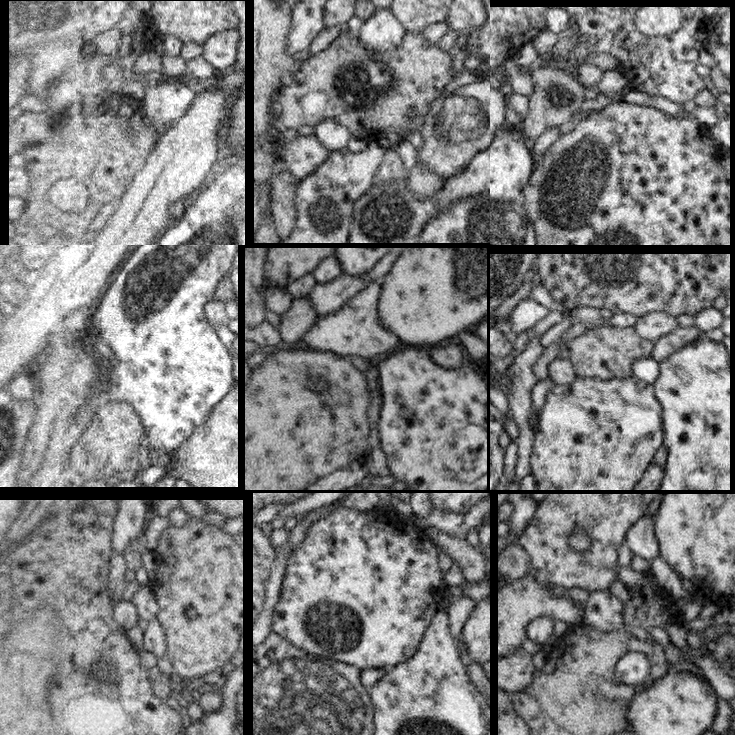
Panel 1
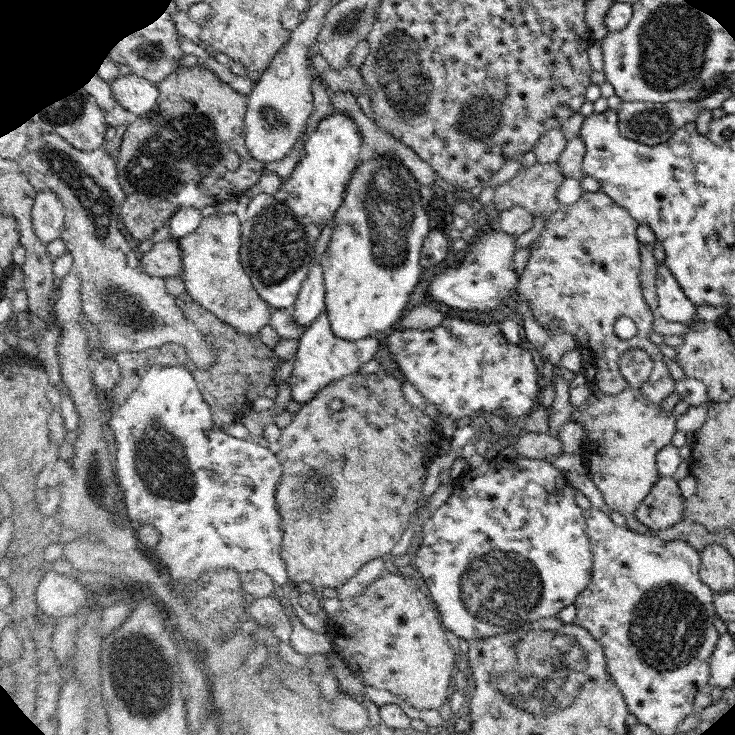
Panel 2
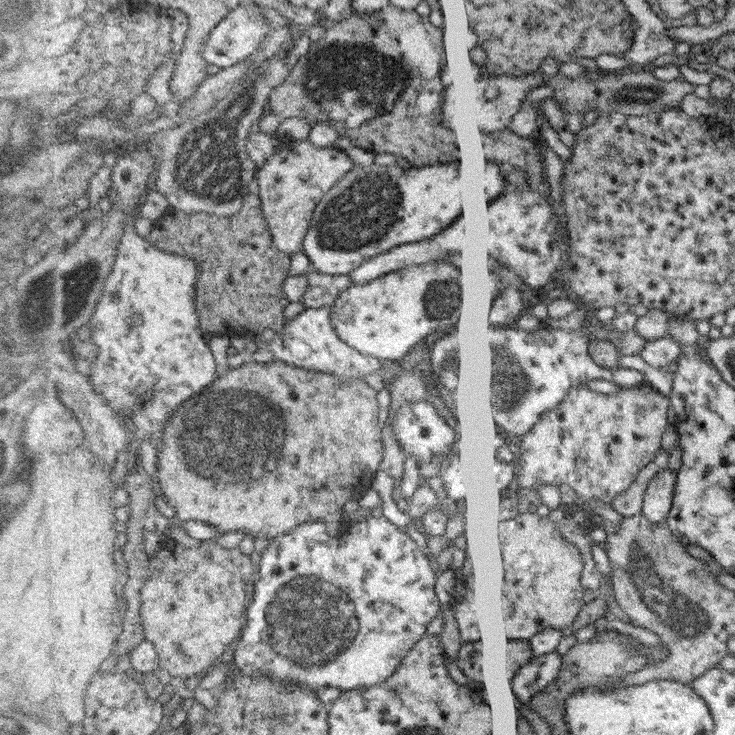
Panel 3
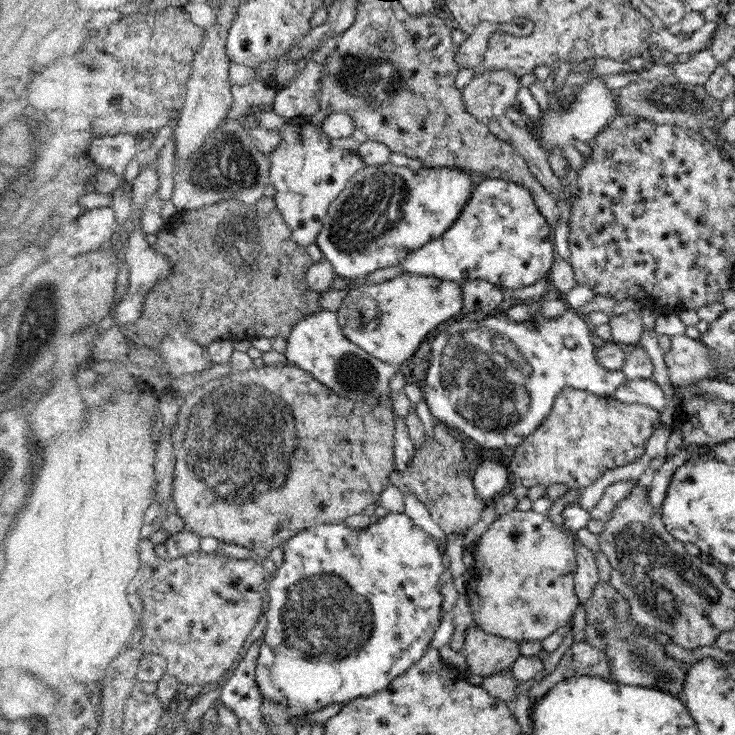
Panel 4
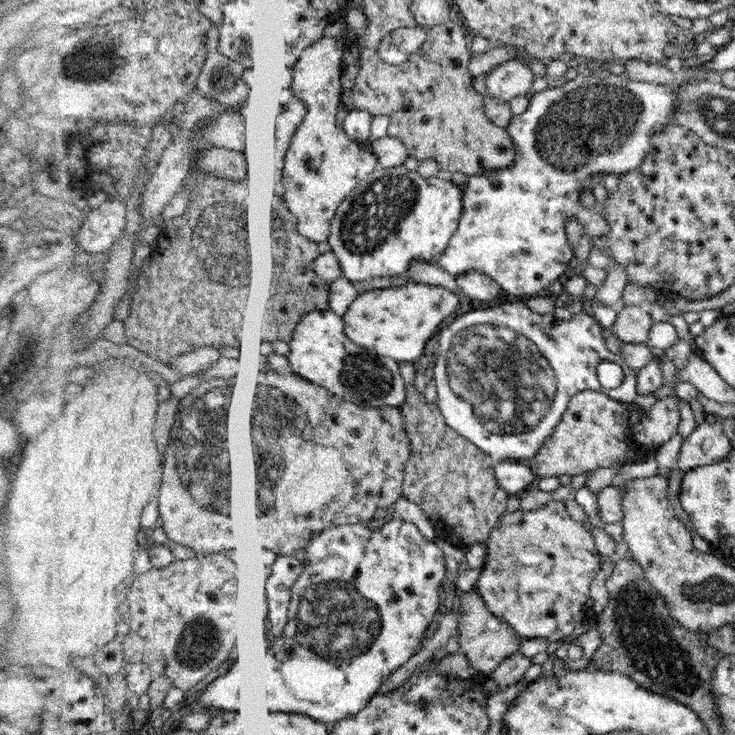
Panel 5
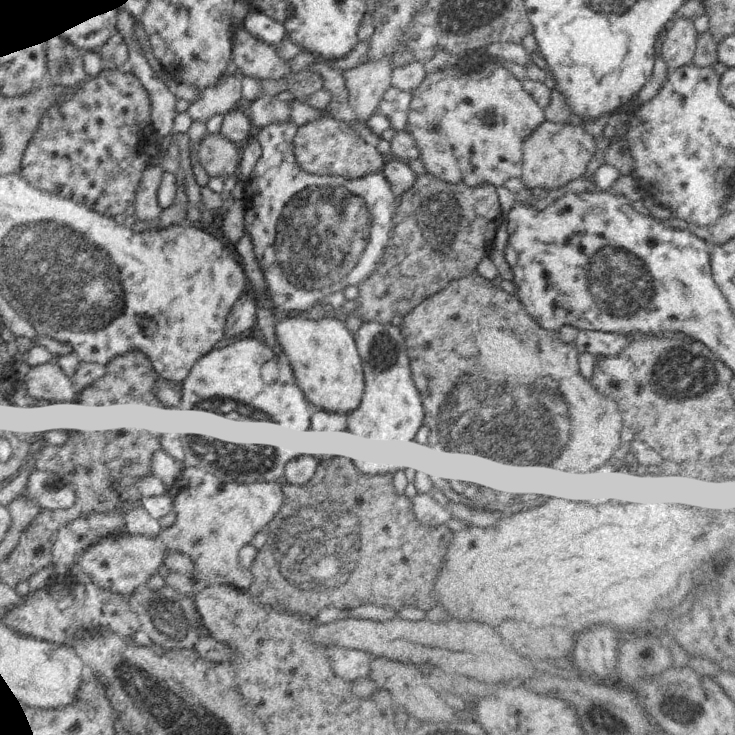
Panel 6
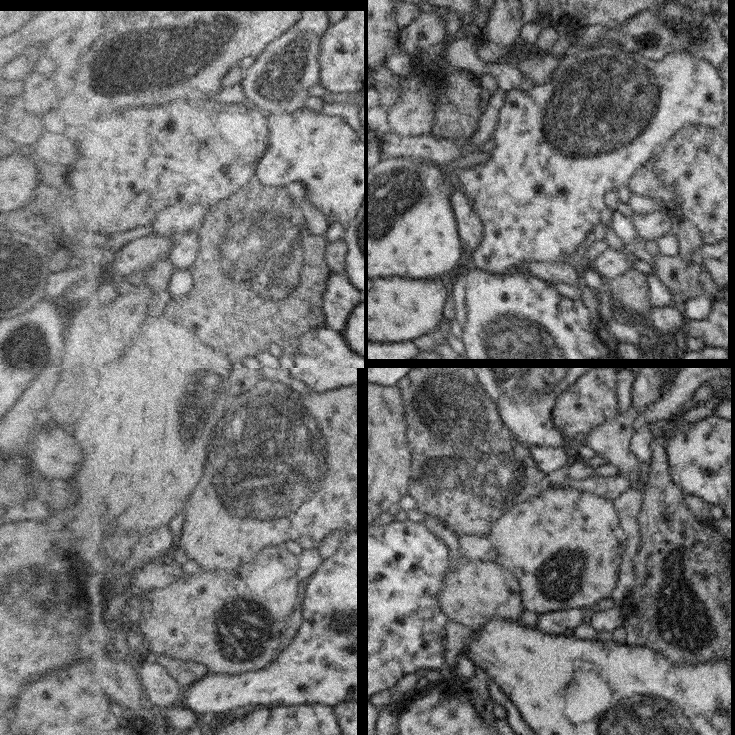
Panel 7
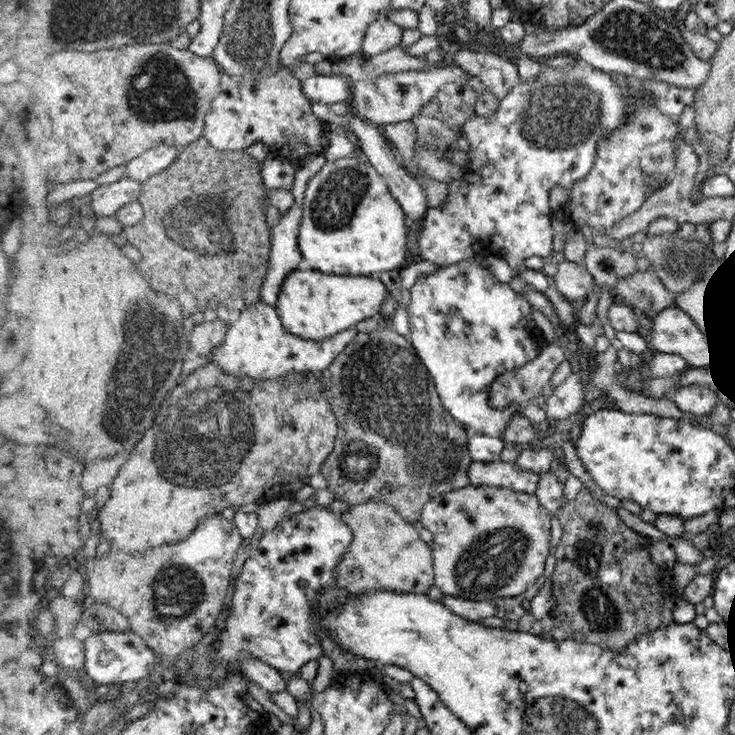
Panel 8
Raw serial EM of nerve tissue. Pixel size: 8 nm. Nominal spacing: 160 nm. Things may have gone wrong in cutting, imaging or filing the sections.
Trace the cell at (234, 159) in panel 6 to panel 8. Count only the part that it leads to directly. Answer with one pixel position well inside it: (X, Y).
(574, 280)

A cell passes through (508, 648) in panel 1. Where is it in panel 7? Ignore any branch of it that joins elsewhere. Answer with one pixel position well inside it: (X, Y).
(565, 546)

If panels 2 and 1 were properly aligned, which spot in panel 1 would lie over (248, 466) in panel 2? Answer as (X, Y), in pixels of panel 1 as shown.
(204, 360)

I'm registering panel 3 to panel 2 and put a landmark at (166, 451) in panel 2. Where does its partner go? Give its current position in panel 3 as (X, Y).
(149, 299)

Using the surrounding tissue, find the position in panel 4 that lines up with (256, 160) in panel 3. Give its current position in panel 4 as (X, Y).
(271, 159)

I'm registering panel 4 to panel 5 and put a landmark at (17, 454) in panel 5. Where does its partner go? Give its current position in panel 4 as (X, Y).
(27, 454)

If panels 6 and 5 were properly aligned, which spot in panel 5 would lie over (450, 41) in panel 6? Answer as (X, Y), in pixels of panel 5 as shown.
(624, 586)

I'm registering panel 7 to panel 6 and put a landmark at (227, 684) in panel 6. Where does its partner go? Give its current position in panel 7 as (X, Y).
(180, 109)

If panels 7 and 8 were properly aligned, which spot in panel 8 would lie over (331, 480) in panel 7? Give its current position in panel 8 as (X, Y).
(269, 454)

